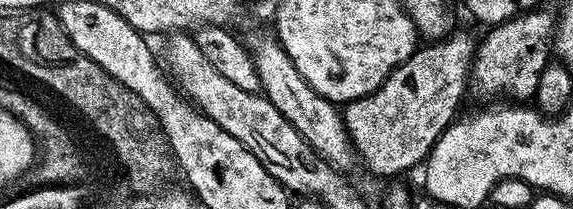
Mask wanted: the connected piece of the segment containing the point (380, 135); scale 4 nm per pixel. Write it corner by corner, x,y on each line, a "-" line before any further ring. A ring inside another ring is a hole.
456,31
454,34
447,36
444,39
440,39
438,42
427,42
424,43
425,46
416,47
415,52
406,60
401,66
397,66
389,74
389,78
385,78
385,82
377,90
373,90
373,94
369,94
365,98
357,98
356,100
351,100
342,109
343,121
347,127
347,133
351,139
351,145
354,146
356,153
367,163
367,168
375,176
395,176
391,178
399,178
402,172
407,172
410,168
415,168
426,161
427,156
431,153
431,148
435,143
441,138
441,134
453,123
456,119
457,113
460,111
459,103
463,100
463,91
466,93
469,88
469,77
471,74
471,59
475,56
475,50
477,47
476,37
471,37
467,32

